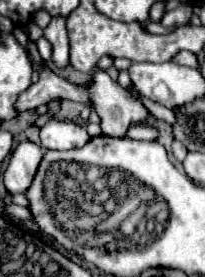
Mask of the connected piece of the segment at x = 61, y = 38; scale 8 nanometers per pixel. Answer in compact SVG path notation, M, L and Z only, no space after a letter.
M57 16L51 20L51 24L45 28L45 38L51 42L53 46L53 64L57 68L67 68L69 66L69 38L67 38L67 30L65 30L65 18Z

